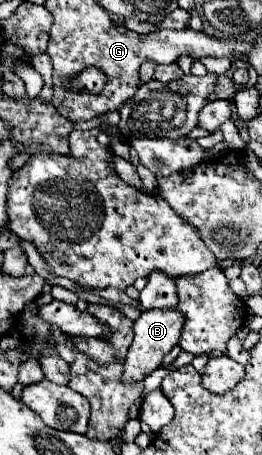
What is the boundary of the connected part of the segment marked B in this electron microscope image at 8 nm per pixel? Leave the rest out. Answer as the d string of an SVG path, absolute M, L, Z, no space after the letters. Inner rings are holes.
M171 308L171 310L145 310L139 316L139 320L135 322L135 326L133 326L135 338L133 338L133 344L131 344L129 352L127 352L123 380L125 382L143 380L157 366L161 366L163 356L179 342L181 332L183 332L183 322L185 322L185 318L183 318L183 312L179 308Z

